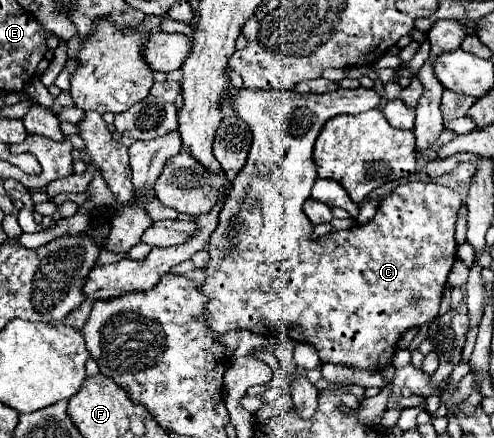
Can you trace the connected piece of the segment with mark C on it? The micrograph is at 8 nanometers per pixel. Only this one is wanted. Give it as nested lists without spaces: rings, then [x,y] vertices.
[[[242,88],[236,90],[230,98],[232,108],[238,112],[238,116],[248,122],[250,130],[252,130],[252,150],[248,154],[248,162],[246,166],[236,174],[226,206],[220,212],[220,222],[218,228],[212,232],[210,236],[210,262],[204,268],[208,278],[202,286],[202,292],[208,296],[208,306],[206,306],[206,322],[212,330],[216,330],[218,334],[226,334],[230,330],[252,330],[256,334],[272,334],[276,328],[282,328],[288,332],[288,336],[292,336],[298,342],[308,342],[312,344],[318,354],[320,360],[326,362],[334,362],[334,364],[346,364],[346,366],[354,366],[354,368],[366,368],[366,370],[384,370],[390,362],[392,356],[396,352],[396,344],[400,340],[400,336],[414,328],[414,326],[424,326],[428,320],[436,318],[438,310],[440,310],[440,300],[442,300],[442,290],[446,286],[448,274],[452,270],[452,264],[456,260],[456,242],[454,242],[454,226],[456,226],[456,214],[462,206],[462,198],[456,190],[434,184],[434,182],[408,182],[398,186],[392,194],[384,196],[380,202],[380,208],[376,212],[376,216],[364,224],[364,226],[354,226],[350,230],[342,230],[342,232],[330,232],[328,236],[320,238],[318,242],[312,240],[312,230],[314,226],[310,224],[310,220],[306,218],[302,204],[308,200],[308,194],[316,182],[316,164],[312,158],[312,150],[314,150],[314,142],[322,130],[322,126],[338,116],[338,114],[360,114],[372,108],[380,106],[380,94],[376,90],[368,90],[368,88],[356,88],[356,90],[336,90],[330,94],[296,94],[290,90],[250,90],[250,88]]]

